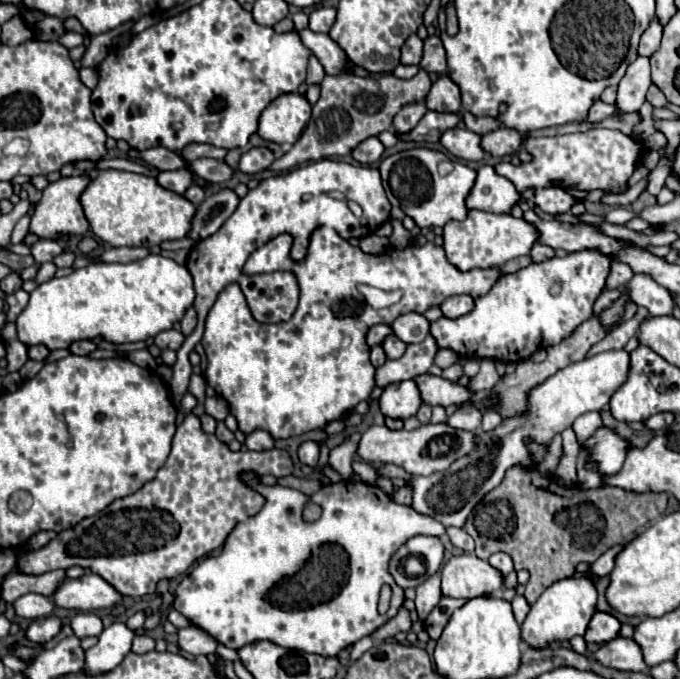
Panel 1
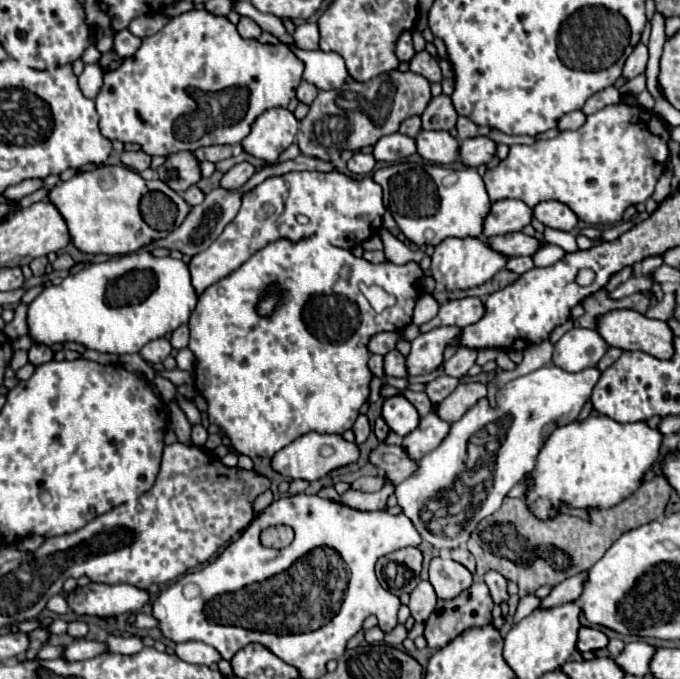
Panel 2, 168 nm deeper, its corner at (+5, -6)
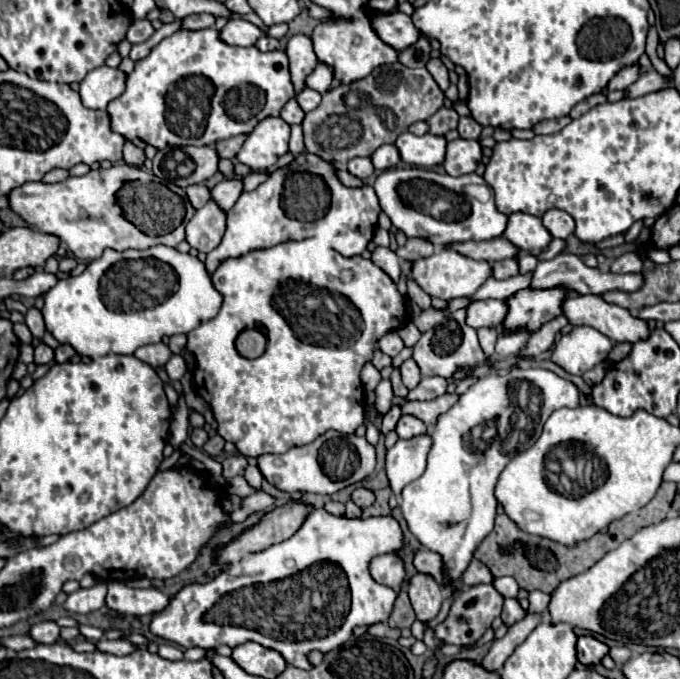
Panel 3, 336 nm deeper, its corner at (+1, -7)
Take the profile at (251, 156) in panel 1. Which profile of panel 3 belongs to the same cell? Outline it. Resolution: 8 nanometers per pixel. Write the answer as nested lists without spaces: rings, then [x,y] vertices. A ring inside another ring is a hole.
[[[225,178],[223,182],[219,182],[213,190],[211,190],[211,200],[221,208],[221,210],[229,210],[235,206],[237,198],[243,192],[243,184],[237,178]]]

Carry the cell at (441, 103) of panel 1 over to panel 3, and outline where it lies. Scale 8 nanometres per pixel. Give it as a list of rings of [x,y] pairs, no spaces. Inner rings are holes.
[[[439,108],[429,120],[429,132],[435,134],[435,136],[445,136],[449,130],[457,128],[457,120],[459,120],[459,114],[451,108]]]

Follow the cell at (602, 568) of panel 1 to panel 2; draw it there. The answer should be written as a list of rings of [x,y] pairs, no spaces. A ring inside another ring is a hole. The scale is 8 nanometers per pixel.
[[[581,571],[581,573],[577,573],[577,575],[569,577],[569,579],[565,579],[563,583],[555,585],[555,589],[543,599],[541,607],[547,609],[547,607],[555,607],[555,605],[563,605],[563,603],[581,599],[585,583],[587,583],[587,577],[589,577],[589,573]]]

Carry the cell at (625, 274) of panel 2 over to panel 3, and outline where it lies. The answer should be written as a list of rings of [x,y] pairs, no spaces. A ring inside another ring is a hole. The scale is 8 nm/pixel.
[[[635,252],[623,254],[611,264],[611,272],[615,274],[629,274],[629,272],[641,272],[641,270],[643,270],[643,258]]]

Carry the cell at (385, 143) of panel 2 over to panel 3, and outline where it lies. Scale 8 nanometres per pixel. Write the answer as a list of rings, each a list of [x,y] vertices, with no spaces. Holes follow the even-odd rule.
[[[393,144],[381,146],[379,150],[375,150],[375,152],[373,152],[371,162],[373,162],[375,170],[383,172],[383,170],[387,170],[387,168],[393,168],[393,166],[399,162],[399,152],[395,150],[395,146],[393,146]]]

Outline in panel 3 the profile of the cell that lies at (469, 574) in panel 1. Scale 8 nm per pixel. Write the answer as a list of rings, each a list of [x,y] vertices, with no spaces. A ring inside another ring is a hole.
[[[421,548],[413,556],[413,566],[417,568],[417,572],[431,574],[439,582],[439,566],[443,566],[439,554],[435,554],[435,552],[427,550],[427,548]]]

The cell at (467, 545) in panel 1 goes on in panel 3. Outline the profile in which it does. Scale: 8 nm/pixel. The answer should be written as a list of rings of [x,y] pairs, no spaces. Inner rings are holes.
[[[471,560],[471,566],[467,568],[467,574],[463,574],[463,584],[465,586],[493,584],[493,574],[479,560]]]

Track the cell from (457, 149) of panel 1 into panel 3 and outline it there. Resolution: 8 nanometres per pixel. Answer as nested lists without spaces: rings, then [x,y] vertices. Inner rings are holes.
[[[403,132],[395,140],[395,146],[397,146],[397,152],[405,164],[429,168],[429,166],[443,162],[447,140],[443,136],[435,136],[429,132],[423,136]]]

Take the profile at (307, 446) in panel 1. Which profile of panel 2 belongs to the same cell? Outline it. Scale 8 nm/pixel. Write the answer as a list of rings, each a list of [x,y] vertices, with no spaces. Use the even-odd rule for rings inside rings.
[[[307,433],[299,439],[295,439],[291,445],[283,447],[273,457],[273,467],[289,477],[289,479],[307,479],[315,481],[323,475],[327,475],[331,469],[337,469],[341,465],[353,463],[359,457],[359,449],[355,443],[347,443],[341,435],[321,435],[321,433]]]

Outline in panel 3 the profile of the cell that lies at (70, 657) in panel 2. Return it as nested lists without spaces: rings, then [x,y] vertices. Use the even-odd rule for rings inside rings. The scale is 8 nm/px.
[[[127,638],[125,640],[99,640],[97,642],[97,648],[101,652],[115,654],[115,656],[127,656],[127,654],[131,654],[131,652],[137,650],[137,646],[131,644]]]

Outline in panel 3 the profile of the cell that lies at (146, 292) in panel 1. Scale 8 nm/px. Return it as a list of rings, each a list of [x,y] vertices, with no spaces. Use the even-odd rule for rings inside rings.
[[[153,246],[149,250],[105,250],[101,258],[93,260],[83,274],[59,280],[55,288],[45,294],[43,318],[47,330],[61,342],[71,344],[77,354],[95,358],[101,354],[133,354],[139,346],[161,342],[175,334],[187,334],[199,324],[211,320],[223,302],[215,290],[205,264],[191,254],[181,254],[171,246]]]

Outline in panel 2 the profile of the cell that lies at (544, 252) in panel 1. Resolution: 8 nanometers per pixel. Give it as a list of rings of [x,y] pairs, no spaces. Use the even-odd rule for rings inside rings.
[[[511,257],[511,259],[509,259],[509,263],[507,263],[507,267],[509,267],[511,271],[515,271],[515,273],[523,275],[525,271],[533,269],[533,267],[535,267],[535,263],[533,263],[533,257]]]

